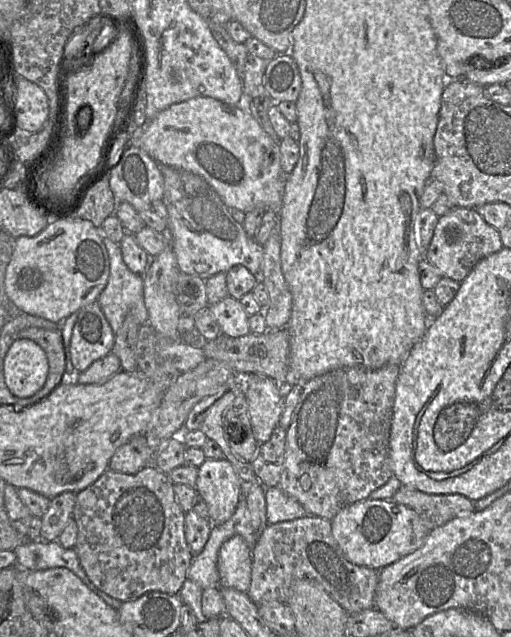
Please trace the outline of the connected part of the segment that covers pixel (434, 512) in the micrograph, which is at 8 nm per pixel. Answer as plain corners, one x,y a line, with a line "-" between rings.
401,486
400,489
395,493
393,498
391,499
381,499
381,500
393,500
394,502
398,504
405,505
412,510
414,510
420,517
423,524
426,526
426,528
429,531
432,531
433,529
440,527
444,524
446,524
448,521
458,517
463,516
466,514
469,514
473,511
475,511
473,501
469,500
468,498
464,497
460,494
440,494
440,495
433,495
433,494
427,494
424,492
421,492
417,489
414,489
412,487
408,486

